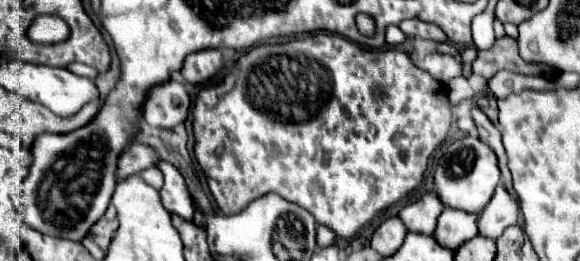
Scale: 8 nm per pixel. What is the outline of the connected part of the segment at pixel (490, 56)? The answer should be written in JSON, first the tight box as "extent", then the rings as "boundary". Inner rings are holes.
{"extent":[472,35,540,79],"boundary":[[[508,35],[496,39],[492,49],[478,51],[476,61],[472,63],[472,71],[476,75],[482,75],[484,79],[490,79],[494,73],[502,69],[524,73],[524,75],[540,75],[540,65],[522,61],[518,51],[518,41]]]}

